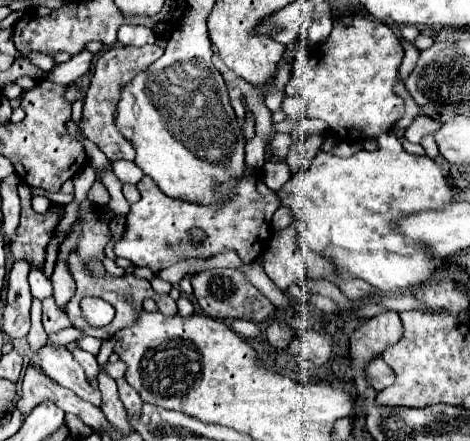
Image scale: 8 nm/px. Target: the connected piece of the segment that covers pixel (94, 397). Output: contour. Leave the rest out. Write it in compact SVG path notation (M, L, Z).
M47 342L41 348L37 348L37 358L39 358L39 366L41 370L53 378L57 384L73 390L77 396L81 396L83 400L101 406L101 394L99 390L95 390L93 386L87 384L83 368L79 366L79 362L75 360L73 352L57 342Z

